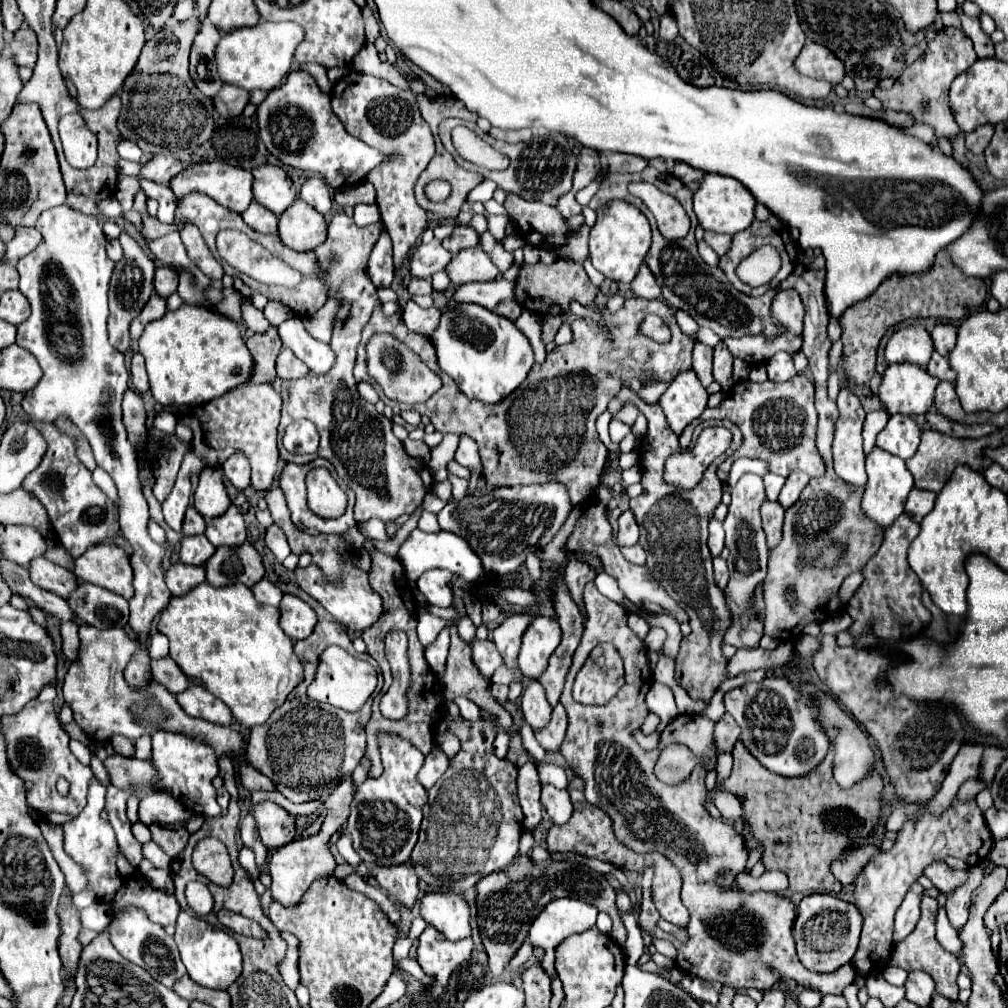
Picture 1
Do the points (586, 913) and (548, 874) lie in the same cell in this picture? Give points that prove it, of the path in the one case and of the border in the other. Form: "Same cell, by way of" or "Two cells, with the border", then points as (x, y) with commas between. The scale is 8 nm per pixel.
Two cells, with the border (536, 918), (538, 913), (544, 908), (544, 905), (549, 904), (551, 900), (562, 897), (584, 900), (589, 904), (593, 904), (598, 911)

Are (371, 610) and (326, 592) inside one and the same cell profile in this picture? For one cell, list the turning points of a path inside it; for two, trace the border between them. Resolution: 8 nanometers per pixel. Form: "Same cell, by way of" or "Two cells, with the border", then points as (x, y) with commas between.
Same cell, by way of (349, 603)

